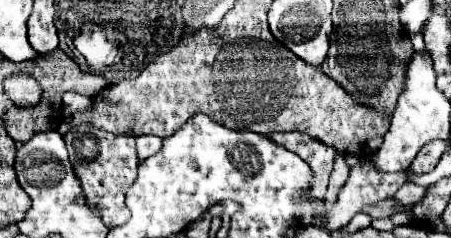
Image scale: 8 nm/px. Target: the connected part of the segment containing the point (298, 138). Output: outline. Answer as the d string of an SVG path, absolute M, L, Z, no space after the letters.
M274 132L268 136L274 144L296 152L302 160L306 160L314 172L314 188L312 196L322 198L328 186L330 172L334 168L334 158L336 158L336 148L330 144L324 144L320 140L308 138L300 132Z

